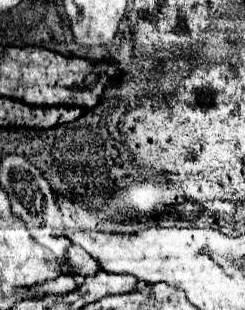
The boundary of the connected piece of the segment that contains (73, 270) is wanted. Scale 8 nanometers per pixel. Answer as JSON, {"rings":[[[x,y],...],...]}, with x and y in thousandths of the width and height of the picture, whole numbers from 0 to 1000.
{"rings":[[[286,790],[269,823],[278,823],[278,842],[245,848],[245,868],[253,868],[261,887],[286,881],[286,887],[335,887],[335,894],[351,894],[351,887],[384,887],[408,868],[400,848],[318,790]]]}

